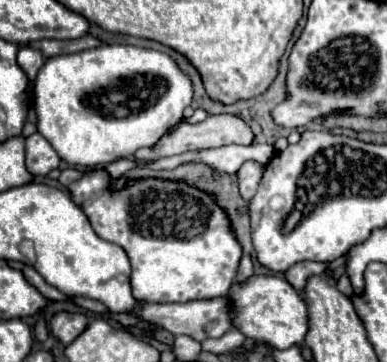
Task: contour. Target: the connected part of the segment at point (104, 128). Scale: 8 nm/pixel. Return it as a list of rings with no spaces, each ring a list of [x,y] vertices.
[[[103,43],[79,53],[47,57],[37,77],[33,85],[37,131],[49,139],[69,167],[79,169],[105,167],[105,163],[117,159],[133,159],[137,149],[155,145],[169,127],[181,121],[183,109],[193,97],[189,77],[169,55],[133,45]]]

